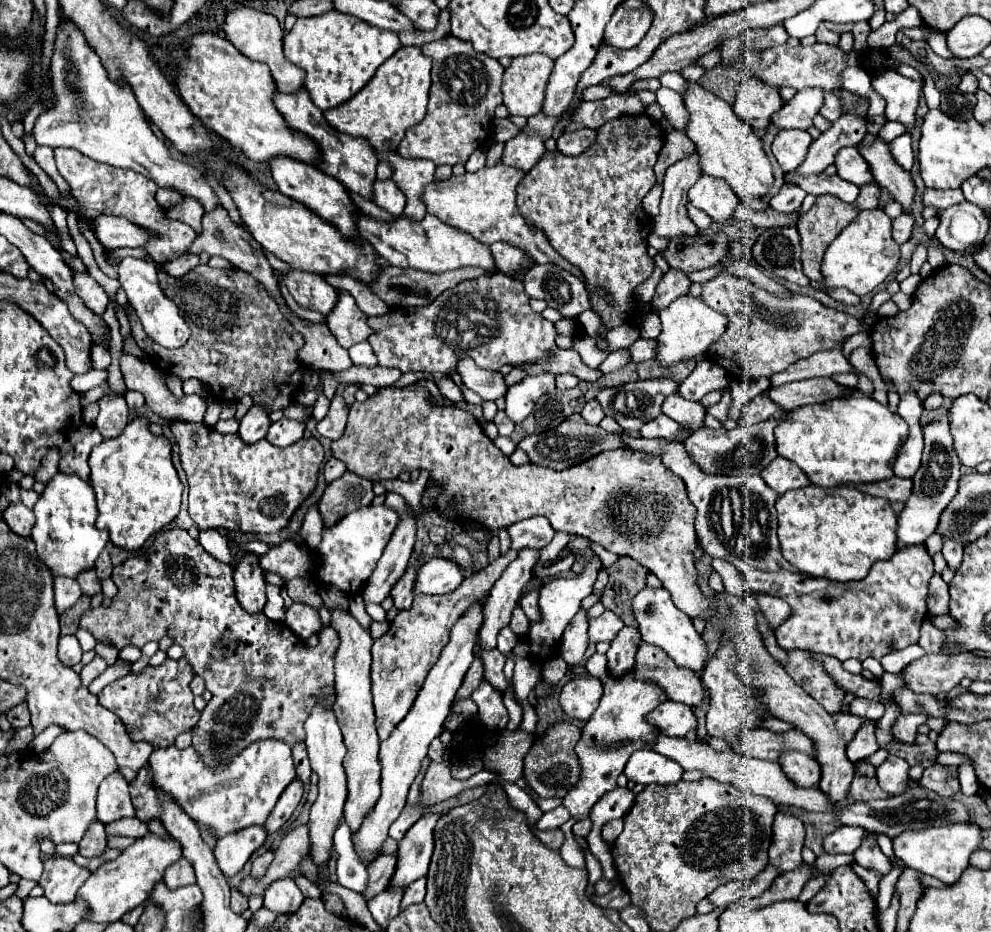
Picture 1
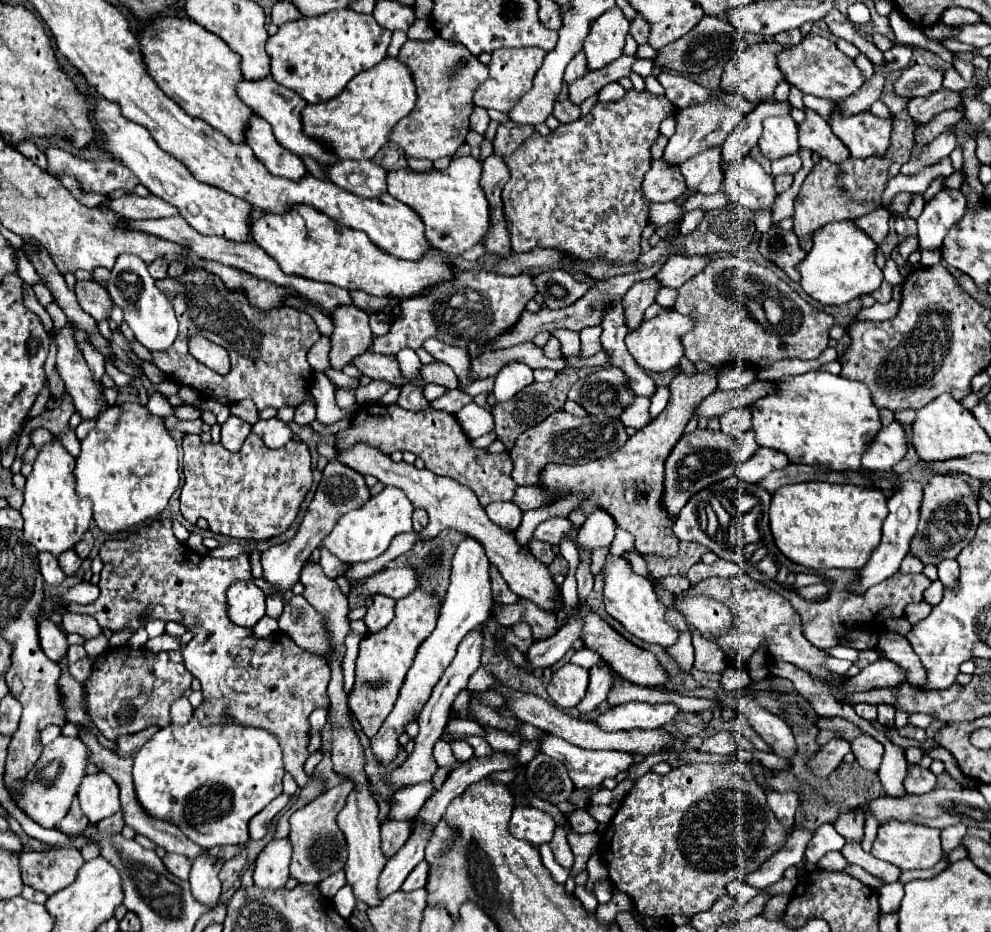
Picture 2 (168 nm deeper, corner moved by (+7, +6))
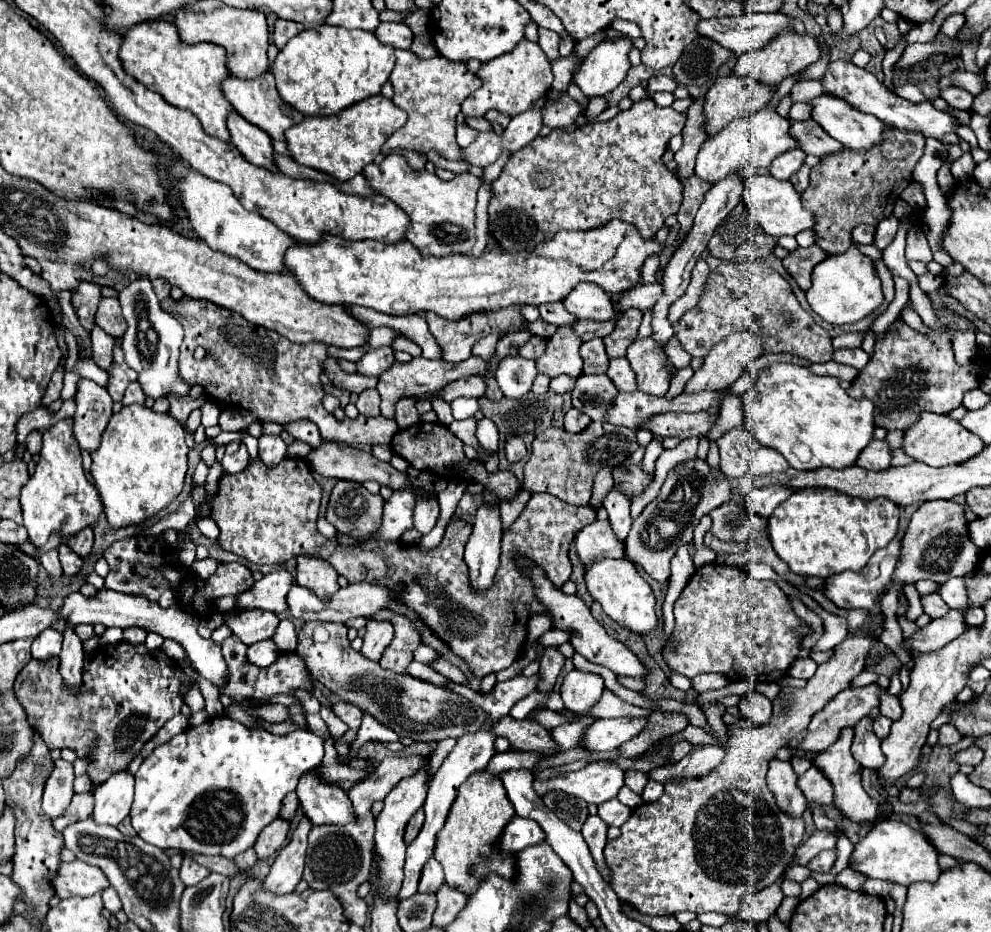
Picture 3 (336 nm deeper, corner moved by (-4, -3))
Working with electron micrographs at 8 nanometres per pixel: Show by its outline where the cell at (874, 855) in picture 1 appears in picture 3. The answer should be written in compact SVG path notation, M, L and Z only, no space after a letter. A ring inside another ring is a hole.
M843 729L837 743L833 743L827 751L823 751L813 761L813 765L817 765L833 783L835 789L833 803L851 823L873 823L877 819L877 801L873 801L861 785L861 765L851 755L851 741L853 741L853 729Z

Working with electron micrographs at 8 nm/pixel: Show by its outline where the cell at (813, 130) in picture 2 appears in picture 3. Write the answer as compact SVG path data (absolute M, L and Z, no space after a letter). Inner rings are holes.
M813 119L809 121L793 121L791 123L791 135L799 141L801 149L809 155L817 155L817 157L825 157L831 153L839 153L845 147L835 141L829 133L825 133L825 129L821 129Z

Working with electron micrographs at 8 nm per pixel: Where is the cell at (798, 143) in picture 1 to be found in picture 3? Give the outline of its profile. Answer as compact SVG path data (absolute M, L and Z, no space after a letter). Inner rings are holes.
M761 109L757 113L749 113L745 117L735 119L731 125L727 125L721 133L715 137L709 137L697 155L697 165L695 165L695 175L707 183L717 183L741 165L753 165L753 167L769 167L775 157L781 153L787 153L791 149L797 149L799 143L795 137L789 133L791 123L789 119L781 117L777 111L767 111Z

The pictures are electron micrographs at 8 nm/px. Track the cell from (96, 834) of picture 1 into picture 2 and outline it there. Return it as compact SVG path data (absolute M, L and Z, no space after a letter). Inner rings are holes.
M74 798L74 800L72 800L72 806L70 806L70 812L66 814L66 818L62 818L62 820L56 824L56 828L58 828L60 832L64 832L64 834L72 834L72 832L84 830L86 826L88 826L88 818L82 814L82 810L80 810L80 806L78 806L78 800Z

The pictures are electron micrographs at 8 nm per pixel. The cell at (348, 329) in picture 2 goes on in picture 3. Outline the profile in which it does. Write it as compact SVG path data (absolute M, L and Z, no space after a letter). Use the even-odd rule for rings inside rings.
M363 343L365 353L363 357L357 361L357 373L363 373L367 377L379 377L383 373L383 369L387 369L393 363L393 349L389 345L385 347L369 347L369 343Z

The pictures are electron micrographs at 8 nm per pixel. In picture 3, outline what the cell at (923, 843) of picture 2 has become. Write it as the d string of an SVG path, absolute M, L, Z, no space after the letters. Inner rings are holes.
M885 819L877 823L853 849L853 859L855 863L851 869L867 875L869 879L885 879L891 883L899 883L909 887L911 883L917 881L937 881L941 871L939 871L939 851L931 845L927 835L923 831L917 831L909 827L903 821L895 819Z

